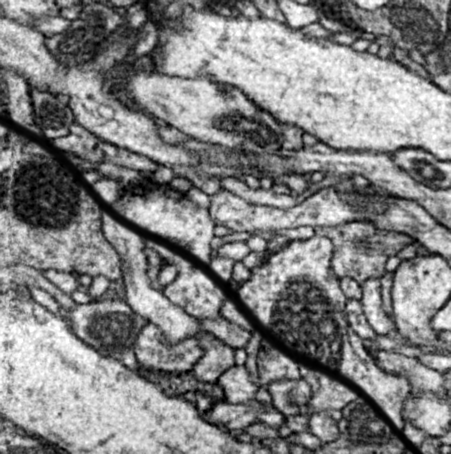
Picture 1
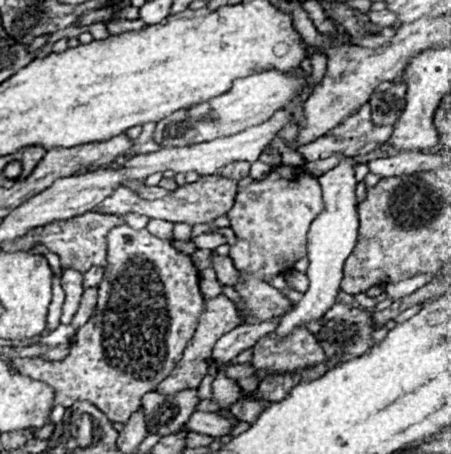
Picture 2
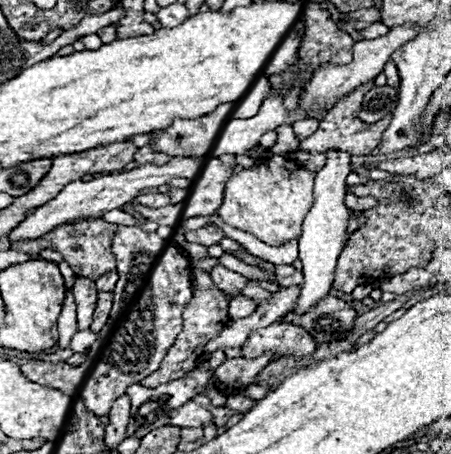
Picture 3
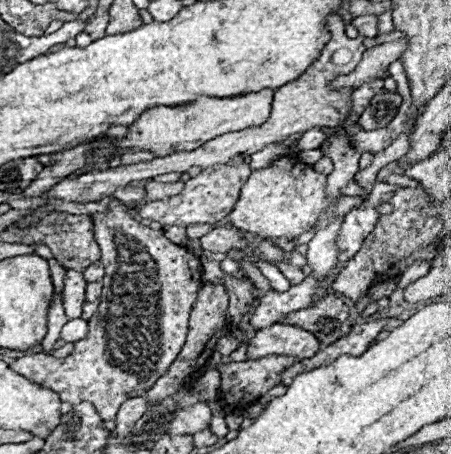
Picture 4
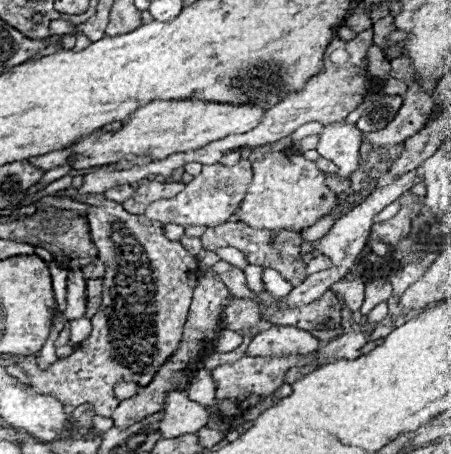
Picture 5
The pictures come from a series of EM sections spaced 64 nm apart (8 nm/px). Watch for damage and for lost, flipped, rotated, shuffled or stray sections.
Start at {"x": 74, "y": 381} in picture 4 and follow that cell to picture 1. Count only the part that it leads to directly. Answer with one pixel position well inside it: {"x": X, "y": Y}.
{"x": 288, "y": 316}

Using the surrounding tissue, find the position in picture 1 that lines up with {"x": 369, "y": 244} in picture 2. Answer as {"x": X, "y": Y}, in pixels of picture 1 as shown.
{"x": 89, "y": 233}

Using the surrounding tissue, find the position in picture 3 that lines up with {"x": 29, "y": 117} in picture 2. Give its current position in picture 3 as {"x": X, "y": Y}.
{"x": 36, "y": 121}

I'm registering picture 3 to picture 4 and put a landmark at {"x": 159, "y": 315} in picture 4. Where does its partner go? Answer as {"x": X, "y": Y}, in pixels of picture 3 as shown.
{"x": 147, "y": 309}

